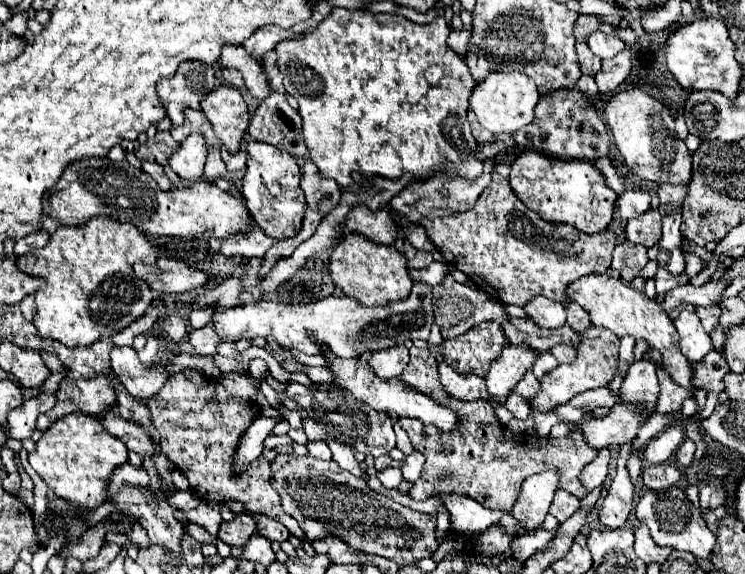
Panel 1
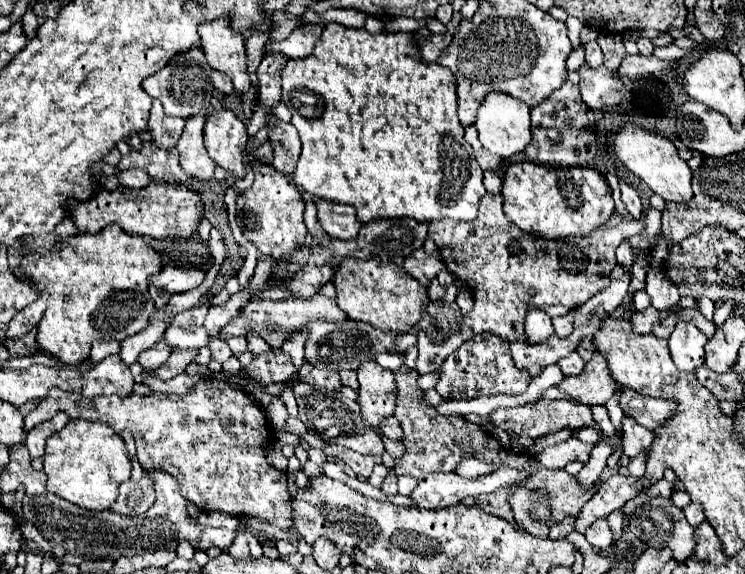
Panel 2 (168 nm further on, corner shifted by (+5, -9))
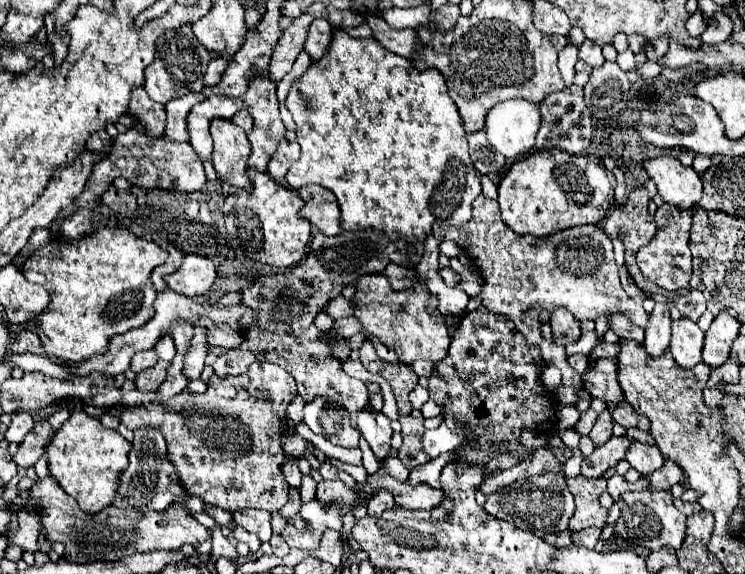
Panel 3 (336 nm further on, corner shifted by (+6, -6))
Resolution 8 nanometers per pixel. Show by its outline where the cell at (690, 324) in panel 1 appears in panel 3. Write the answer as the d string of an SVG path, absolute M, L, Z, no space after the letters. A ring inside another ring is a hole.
M680 317L678 321L672 323L672 341L668 349L680 367L692 369L694 365L698 365L702 345L704 345L704 333L694 321Z

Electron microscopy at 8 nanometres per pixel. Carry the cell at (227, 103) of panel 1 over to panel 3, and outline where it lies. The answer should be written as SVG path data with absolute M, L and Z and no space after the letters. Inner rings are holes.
M214 119L210 123L210 133L214 139L212 163L218 177L240 189L250 189L252 185L246 175L250 143L246 133L230 119Z

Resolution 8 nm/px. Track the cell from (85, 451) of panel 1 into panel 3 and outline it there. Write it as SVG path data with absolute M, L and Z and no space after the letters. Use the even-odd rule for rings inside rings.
M72 411L70 419L56 431L46 447L50 473L56 477L60 487L78 501L86 513L98 513L112 505L116 493L116 479L128 465L128 453L132 445L116 431L100 423L84 411Z

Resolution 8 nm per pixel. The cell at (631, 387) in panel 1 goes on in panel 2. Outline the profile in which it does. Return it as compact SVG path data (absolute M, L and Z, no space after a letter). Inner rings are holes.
M623 418L621 434L623 434L623 454L629 458L635 458L639 454L649 454L655 440L653 430L635 424L635 420L631 418Z

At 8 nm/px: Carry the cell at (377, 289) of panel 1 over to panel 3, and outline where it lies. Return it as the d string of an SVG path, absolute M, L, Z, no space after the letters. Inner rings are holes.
M368 273L356 281L354 301L354 317L364 325L364 329L378 337L388 349L392 349L398 359L410 365L416 359L442 361L448 353L450 335L446 331L444 321L440 321L438 299L422 285L414 285L414 289L394 291L390 287L390 279L382 273Z

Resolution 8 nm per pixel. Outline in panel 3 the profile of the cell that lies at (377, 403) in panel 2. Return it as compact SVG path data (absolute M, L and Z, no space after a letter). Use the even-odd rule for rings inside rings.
M362 409L354 415L356 425L362 433L362 437L370 443L376 459L384 459L390 451L390 437L392 437L392 427L390 419L382 411L370 411Z

